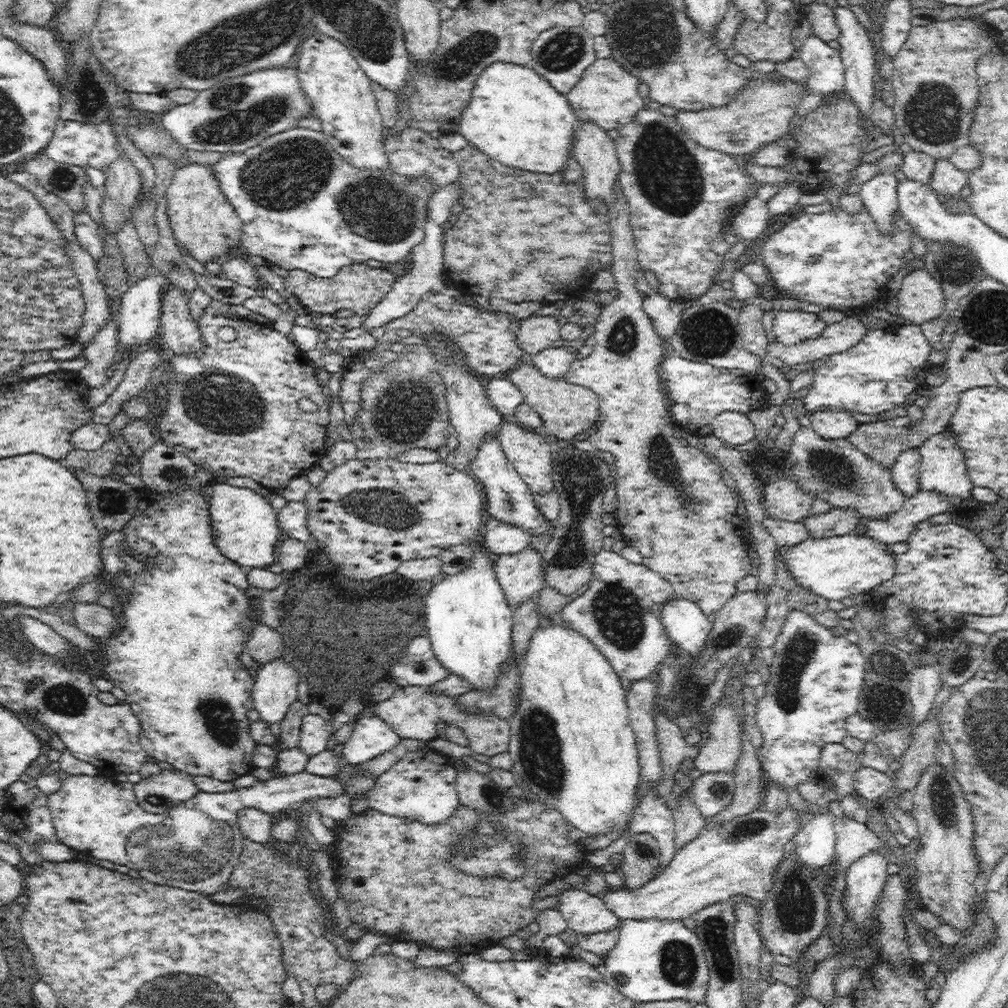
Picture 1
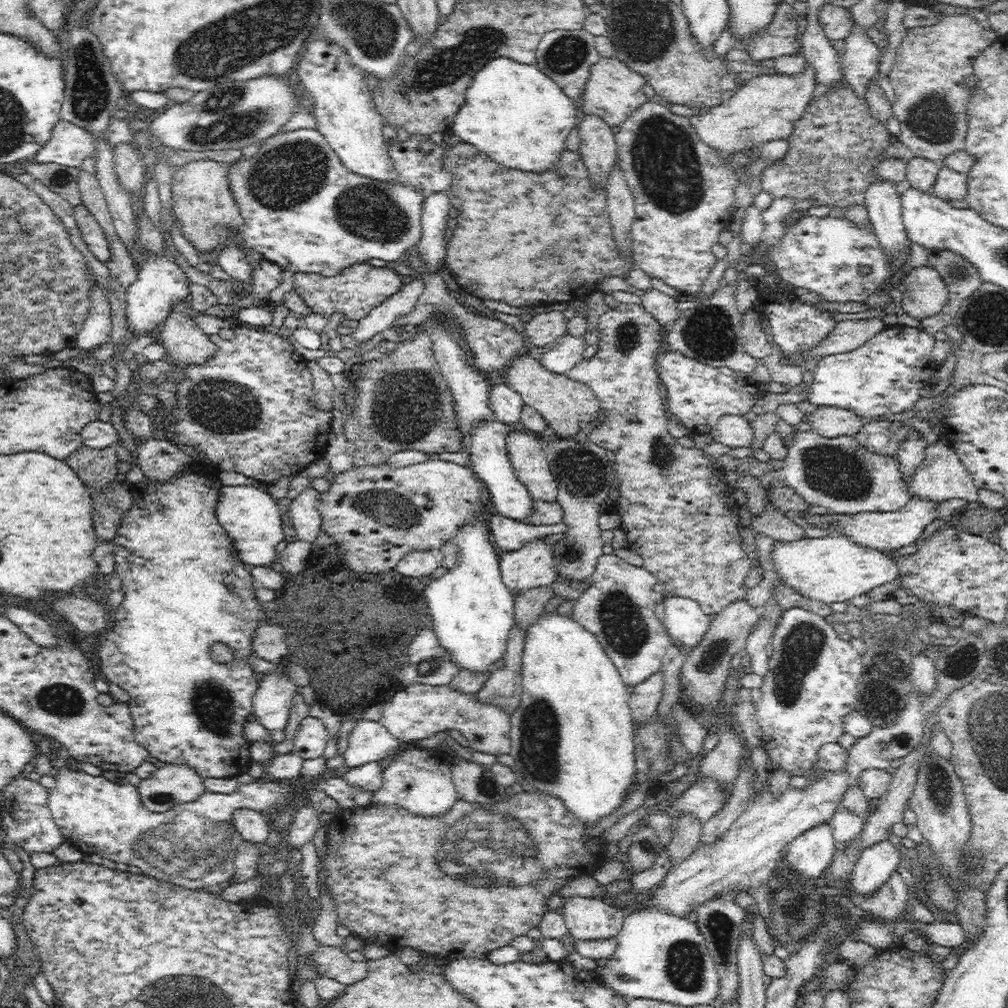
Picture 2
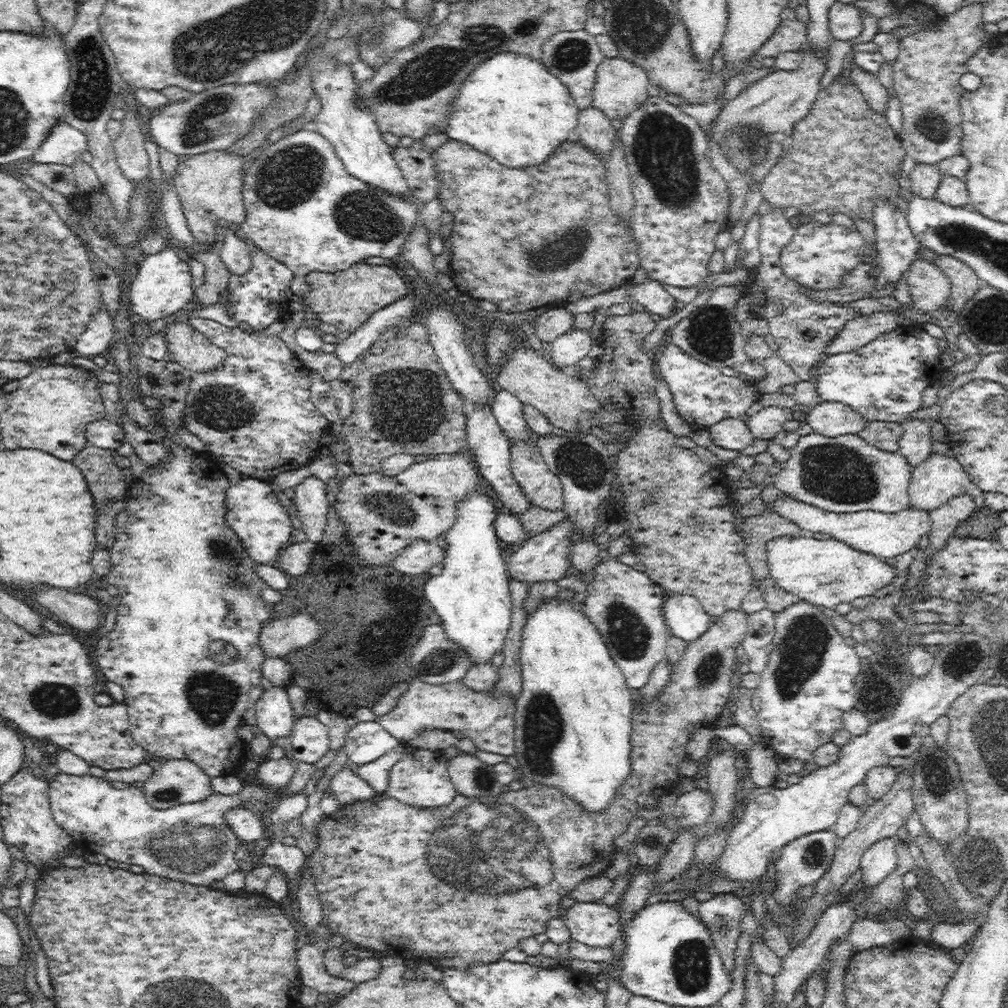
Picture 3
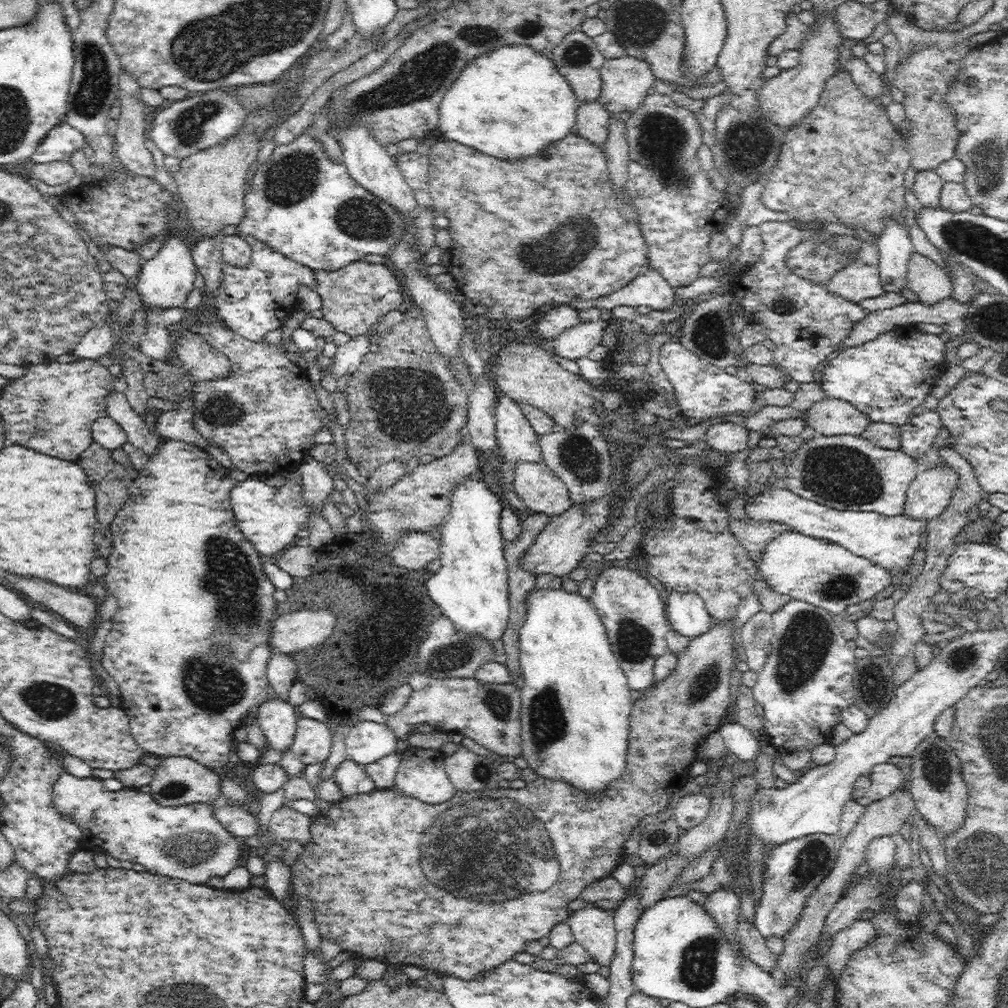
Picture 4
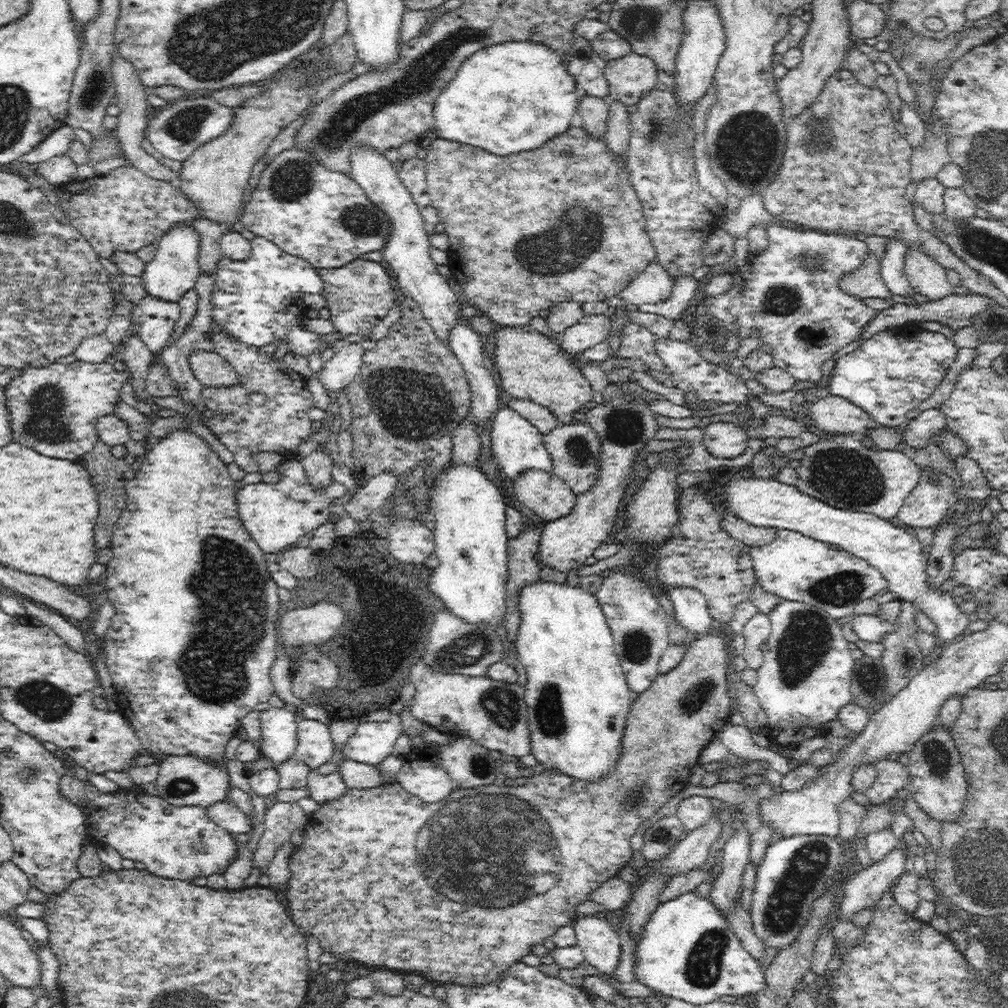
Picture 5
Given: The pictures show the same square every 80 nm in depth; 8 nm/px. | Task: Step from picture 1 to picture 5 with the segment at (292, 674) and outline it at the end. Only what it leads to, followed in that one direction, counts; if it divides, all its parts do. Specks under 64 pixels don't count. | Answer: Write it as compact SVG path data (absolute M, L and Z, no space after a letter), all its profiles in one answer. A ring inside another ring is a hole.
M288 706L271 707L260 714L261 738L259 750L271 760L271 766L278 768L282 762L294 756L297 744L297 720Z

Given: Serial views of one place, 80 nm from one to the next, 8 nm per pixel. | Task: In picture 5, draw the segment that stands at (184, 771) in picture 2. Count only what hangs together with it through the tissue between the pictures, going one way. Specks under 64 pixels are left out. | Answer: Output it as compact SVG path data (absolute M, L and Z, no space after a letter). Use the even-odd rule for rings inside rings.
M168 755L159 761L160 770L156 778L157 794L169 804L175 806L200 806L210 807L221 801L227 800L228 771L225 767L218 767L206 759L200 759L192 755L174 756Z

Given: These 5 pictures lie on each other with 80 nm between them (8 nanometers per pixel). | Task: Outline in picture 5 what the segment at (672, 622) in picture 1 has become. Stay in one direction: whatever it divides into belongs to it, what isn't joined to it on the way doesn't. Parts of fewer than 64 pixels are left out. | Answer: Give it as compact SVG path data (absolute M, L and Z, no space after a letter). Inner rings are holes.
M669 588L665 591L674 605L676 621L686 631L700 635L709 632L713 618L702 592L696 588Z

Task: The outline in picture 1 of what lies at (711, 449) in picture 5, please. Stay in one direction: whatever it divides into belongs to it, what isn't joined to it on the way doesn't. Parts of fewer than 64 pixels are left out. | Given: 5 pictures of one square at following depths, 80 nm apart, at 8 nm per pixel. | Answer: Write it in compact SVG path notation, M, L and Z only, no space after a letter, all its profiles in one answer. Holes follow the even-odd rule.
M724 411L715 416L710 428L723 443L732 445L746 444L755 438L754 424L743 412Z

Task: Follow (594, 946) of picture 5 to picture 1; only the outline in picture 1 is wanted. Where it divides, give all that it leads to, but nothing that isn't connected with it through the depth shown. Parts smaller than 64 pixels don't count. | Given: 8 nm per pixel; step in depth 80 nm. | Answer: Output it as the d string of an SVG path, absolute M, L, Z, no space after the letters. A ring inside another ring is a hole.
M582 889L564 890L558 901L557 908L577 934L608 932L621 924L622 920L606 907L601 896Z

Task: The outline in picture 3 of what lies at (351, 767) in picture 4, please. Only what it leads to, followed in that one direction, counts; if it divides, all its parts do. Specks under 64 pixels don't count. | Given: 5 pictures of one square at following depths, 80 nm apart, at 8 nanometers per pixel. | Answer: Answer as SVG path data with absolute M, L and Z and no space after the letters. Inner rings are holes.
M343 766L330 780L329 792L338 799L340 806L364 802L378 794L366 780L362 780L348 766Z

